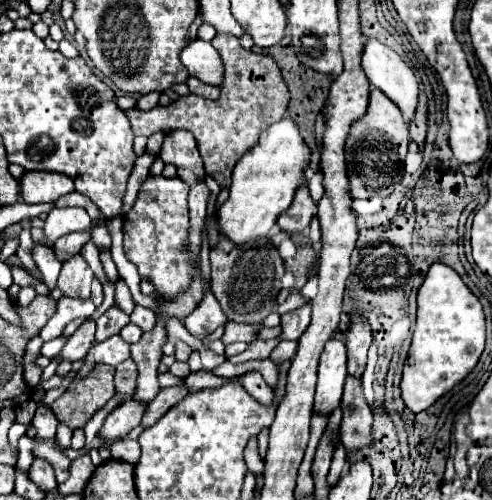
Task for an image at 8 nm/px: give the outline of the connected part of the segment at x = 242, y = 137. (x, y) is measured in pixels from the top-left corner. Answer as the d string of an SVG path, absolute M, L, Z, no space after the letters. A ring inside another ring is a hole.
M216 34L212 46L220 52L224 60L224 86L220 86L218 100L206 100L200 96L182 96L178 102L170 106L156 106L150 112L128 110L126 116L132 124L136 136L152 136L156 132L170 134L172 130L188 130L194 134L200 156L204 160L204 170L212 176L222 188L230 186L230 174L236 162L256 144L256 138L264 128L272 122L278 122L290 102L288 86L282 78L282 72L274 58L266 54L254 54L252 50L244 50L240 46L240 38L232 34Z

